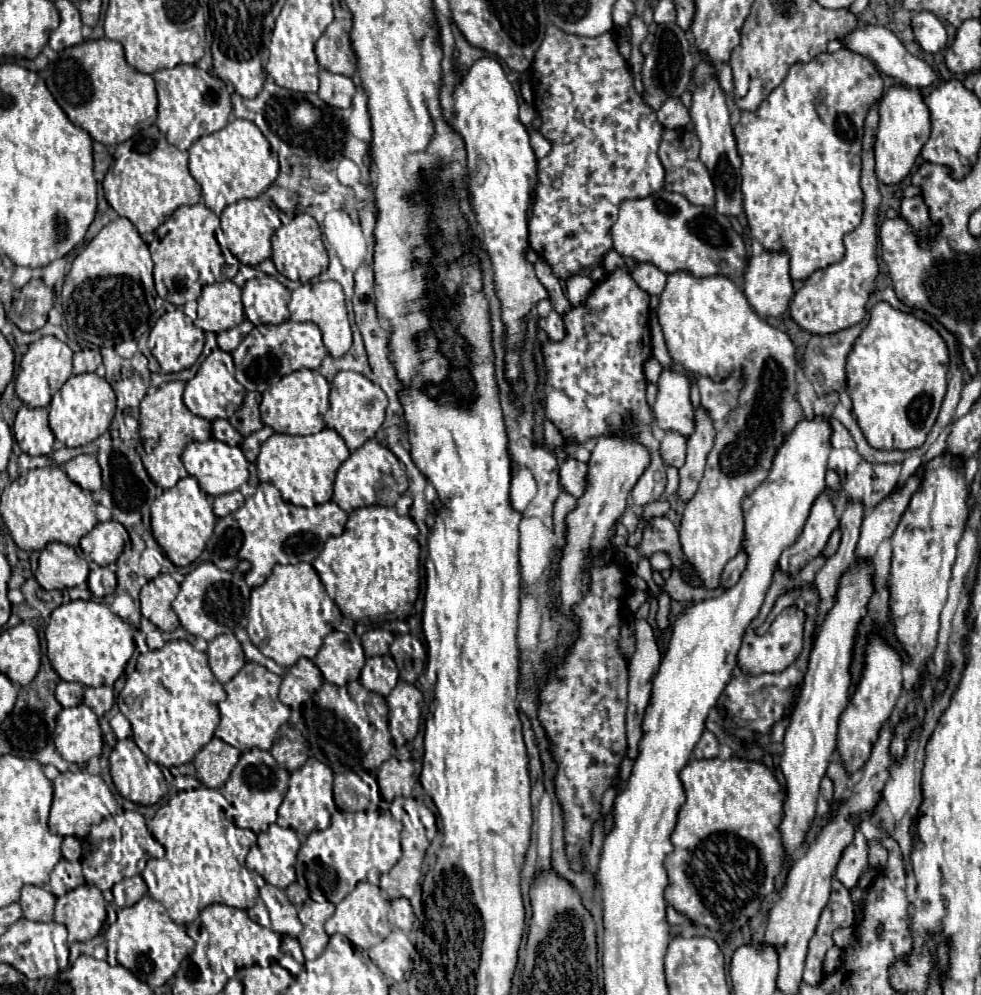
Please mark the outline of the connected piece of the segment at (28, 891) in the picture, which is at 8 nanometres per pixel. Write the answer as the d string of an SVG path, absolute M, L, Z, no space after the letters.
M36 885L22 887L20 905L22 905L24 917L30 921L42 921L42 923L52 921L54 901L56 897L46 887L36 887Z

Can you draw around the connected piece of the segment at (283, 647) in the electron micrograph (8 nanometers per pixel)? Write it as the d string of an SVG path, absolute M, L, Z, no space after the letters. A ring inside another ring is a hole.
M310 563L276 565L264 585L252 589L248 611L250 641L280 667L292 667L300 657L314 659L324 637L338 629L342 615L328 597L316 569Z

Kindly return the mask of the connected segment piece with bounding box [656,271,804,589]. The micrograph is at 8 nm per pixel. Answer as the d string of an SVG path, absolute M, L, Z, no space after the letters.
M674 271L668 275L666 287L660 295L658 303L658 321L666 339L666 347L670 357L688 373L698 373L702 377L712 377L720 381L732 369L742 369L744 387L740 391L740 407L732 417L726 419L724 425L716 431L714 447L708 455L706 471L696 495L688 501L682 523L680 523L680 545L690 563L690 571L698 575L702 587L716 589L720 585L722 569L732 559L740 547L744 537L744 511L742 499L750 495L768 475L772 457L782 439L794 429L794 425L802 419L802 409L794 397L796 393L796 349L786 333L770 327L764 319L760 319L754 309L748 305L744 293L734 285L726 275L708 275L694 277L688 271Z

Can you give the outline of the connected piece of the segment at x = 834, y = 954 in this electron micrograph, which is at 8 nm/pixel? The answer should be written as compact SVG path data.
M832 947L828 953L826 953L826 961L824 961L824 973L832 973L838 965L840 965L840 947Z

